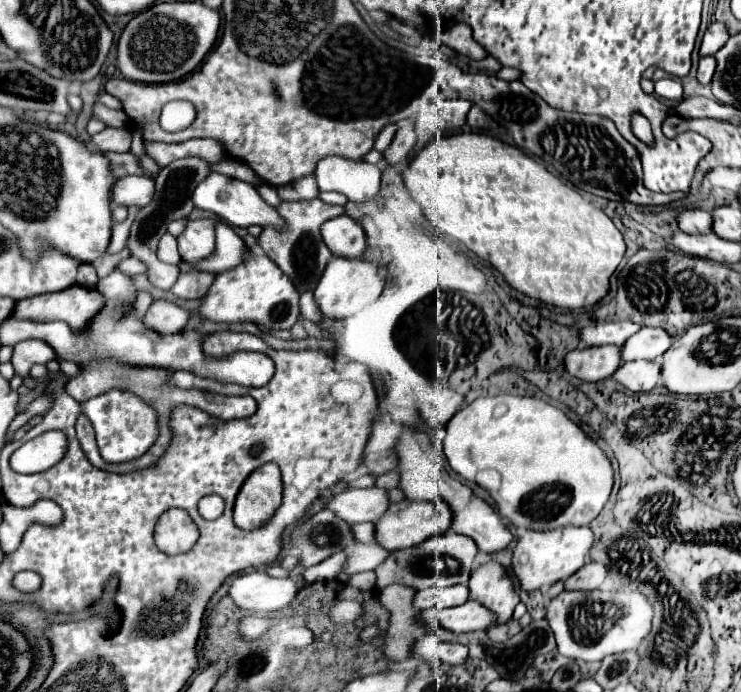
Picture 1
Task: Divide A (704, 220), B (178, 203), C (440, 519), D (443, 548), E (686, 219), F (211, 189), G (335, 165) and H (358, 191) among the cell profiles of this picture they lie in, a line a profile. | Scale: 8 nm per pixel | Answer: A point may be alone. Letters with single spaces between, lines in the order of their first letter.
A E
B
C
D
F
G H

